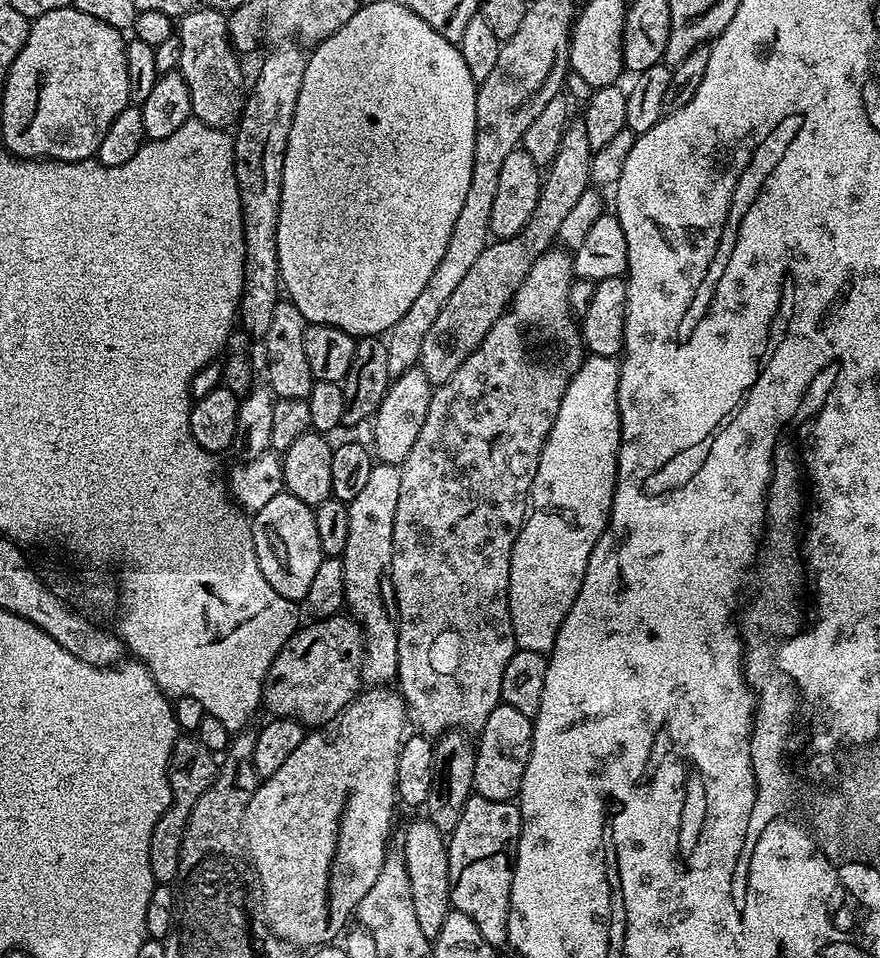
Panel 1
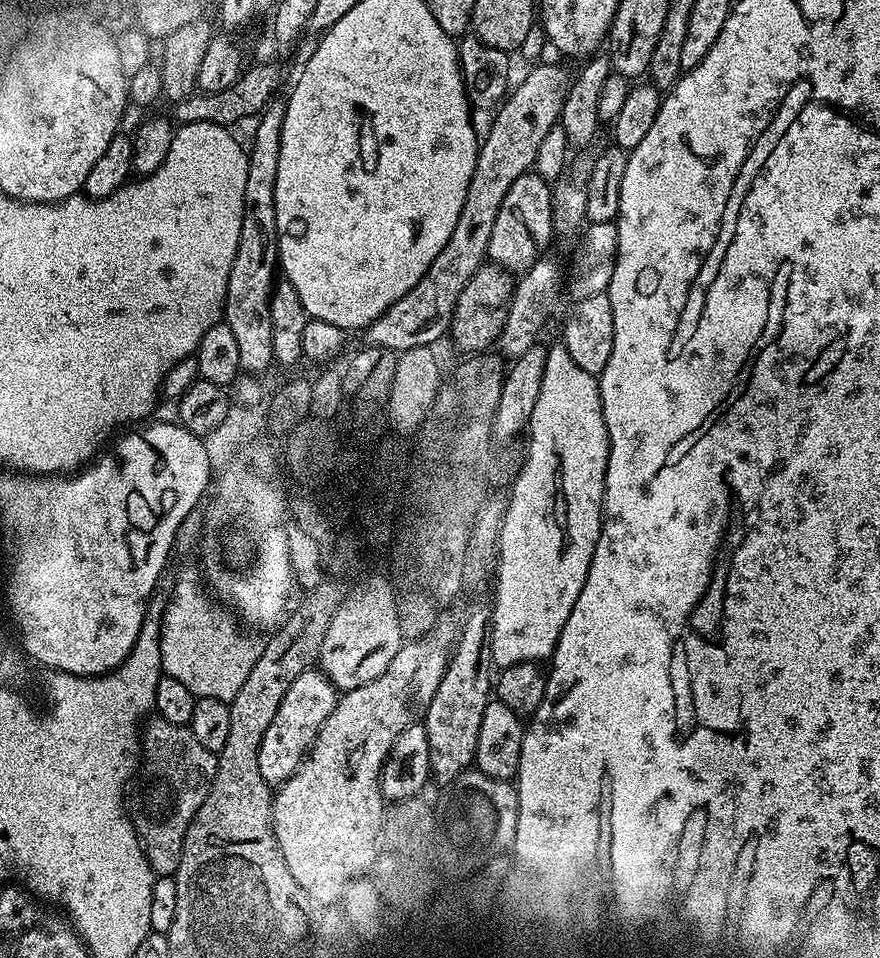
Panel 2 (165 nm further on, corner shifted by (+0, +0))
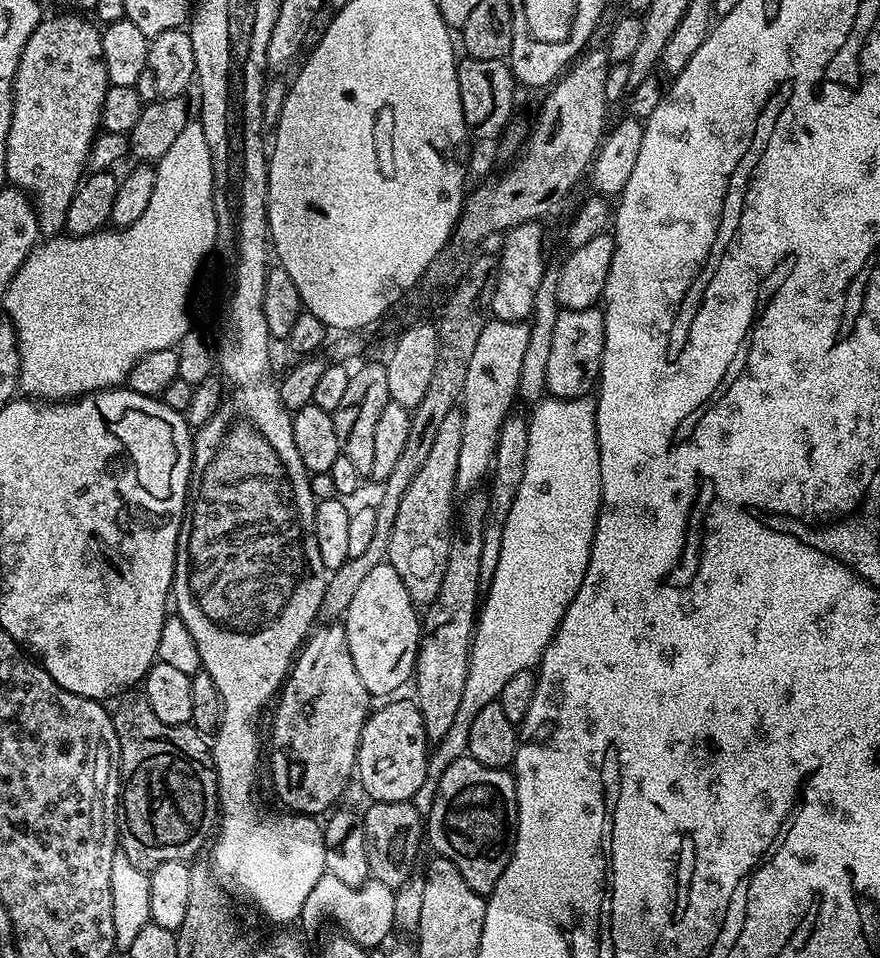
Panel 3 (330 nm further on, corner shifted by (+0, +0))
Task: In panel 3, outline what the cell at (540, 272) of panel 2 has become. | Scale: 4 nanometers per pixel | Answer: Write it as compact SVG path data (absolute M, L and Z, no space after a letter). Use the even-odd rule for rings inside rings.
M488 318L478 334L478 342L466 370L462 397L462 447L458 449L457 493L467 494L479 489L489 475L500 427L513 409L512 402L518 398L516 387L522 374L522 354L526 354L528 330L529 325L524 322Z

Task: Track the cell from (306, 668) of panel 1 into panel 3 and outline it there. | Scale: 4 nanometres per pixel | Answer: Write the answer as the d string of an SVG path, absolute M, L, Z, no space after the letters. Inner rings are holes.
M379 564L366 574L354 598L350 598L342 623L350 646L350 658L354 658L354 670L358 670L369 697L391 697L399 693L396 691L407 680L409 683L413 679L416 653L420 651L422 620L417 605L412 603L402 578L398 578L398 570L394 570L392 564Z

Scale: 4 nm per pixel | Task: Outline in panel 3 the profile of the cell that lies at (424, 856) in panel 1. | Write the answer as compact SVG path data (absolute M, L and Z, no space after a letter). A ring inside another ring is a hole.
M403 800L402 802L372 802L367 806L368 809L363 809L362 815L364 817L364 829L366 830L366 858L370 862L370 876L371 879L377 880L378 882L386 882L386 886L390 886L393 890L400 890L400 887L407 882L408 879L412 876L412 871L416 868L416 859L420 856L420 843L423 845L426 840L426 820L422 815L422 812L419 812L415 808L415 803Z

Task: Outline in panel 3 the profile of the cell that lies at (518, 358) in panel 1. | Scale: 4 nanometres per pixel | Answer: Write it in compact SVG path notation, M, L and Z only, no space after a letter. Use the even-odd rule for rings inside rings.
M453 410L446 414L442 426L438 426L438 434L434 437L434 446L426 462L422 462L422 470L414 474L414 482L410 482L408 489L402 494L398 506L398 518L394 518L394 530L390 534L390 546L388 547L387 563L398 570L398 578L406 586L412 603L417 606L427 606L438 594L438 586L442 586L442 574L446 574L446 558L448 546L452 538L454 527L454 500L457 495L456 475L458 474L458 449L462 447L462 415Z

